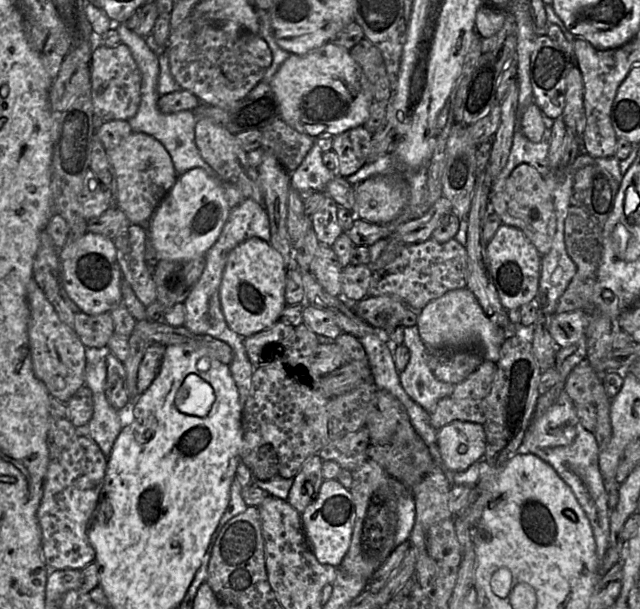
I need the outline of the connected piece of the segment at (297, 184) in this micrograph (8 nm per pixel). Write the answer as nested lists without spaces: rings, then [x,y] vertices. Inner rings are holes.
[[[315,142],[302,163],[291,173],[291,188],[302,191],[313,189],[315,192],[325,191],[326,185],[336,175],[324,166],[323,151]]]

